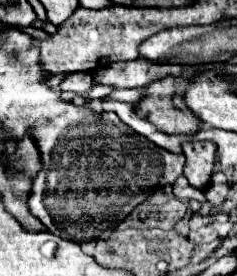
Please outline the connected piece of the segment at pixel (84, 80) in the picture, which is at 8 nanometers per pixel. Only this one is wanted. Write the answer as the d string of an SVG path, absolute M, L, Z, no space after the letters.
M82 72L67 74L61 82L60 88L64 92L79 94L84 99L87 97L103 99L113 91L113 88L109 88L108 86L95 86L91 84L90 74Z

